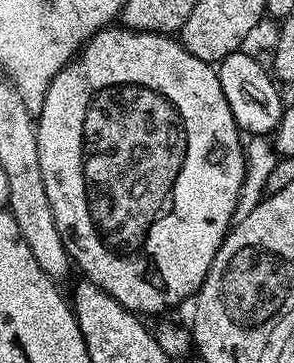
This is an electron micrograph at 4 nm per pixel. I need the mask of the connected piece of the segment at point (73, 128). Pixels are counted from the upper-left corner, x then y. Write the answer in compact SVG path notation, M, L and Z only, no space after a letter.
M110 24L104 30L97 31L57 73L55 80L51 80L41 113L36 115L35 125L39 144L39 168L43 168L47 200L51 200L51 212L55 212L55 228L59 228L59 236L67 248L72 265L76 269L78 266L85 273L82 275L103 288L103 292L115 296L115 300L119 300L125 310L132 310L138 316L161 314L180 302L188 303L203 284L211 268L211 260L215 260L234 223L233 213L244 180L243 134L237 129L235 116L231 116L231 108L223 96L216 69L210 63L190 54L176 37L148 34L142 30L126 30L120 24Z

